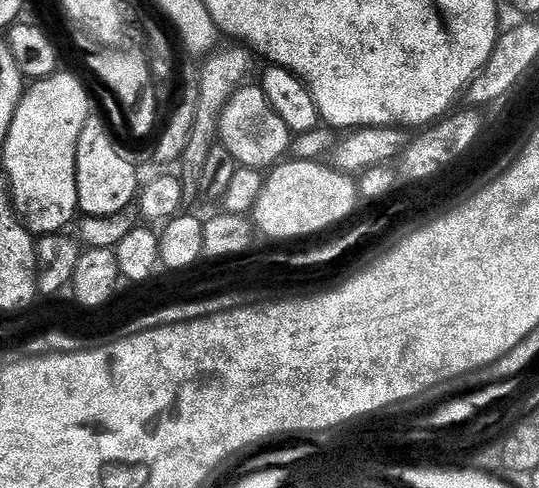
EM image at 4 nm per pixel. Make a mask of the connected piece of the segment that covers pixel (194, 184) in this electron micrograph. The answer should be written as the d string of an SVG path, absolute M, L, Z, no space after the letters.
M243 50L244 52L221 51L212 54L204 62L206 65L200 68L197 115L194 117L194 125L190 139L186 143L185 153L179 160L179 166L181 166L179 176L182 181L181 207L183 211L192 210L198 204L200 181L204 177L204 169L206 169L210 149L215 145L218 136L219 114L231 99L232 93L246 80L244 77L249 65L248 52L246 50Z

